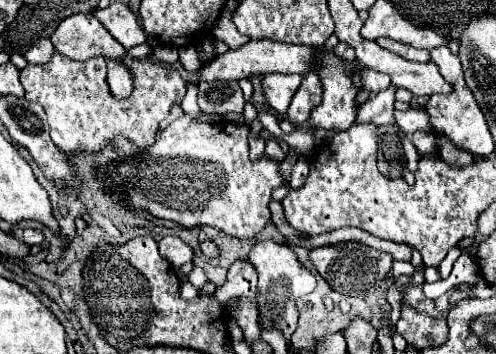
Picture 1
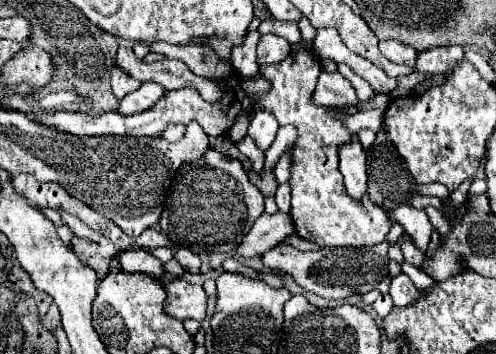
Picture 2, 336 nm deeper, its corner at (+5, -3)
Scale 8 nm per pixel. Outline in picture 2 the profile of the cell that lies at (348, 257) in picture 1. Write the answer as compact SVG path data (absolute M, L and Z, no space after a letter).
M388 241L372 245L372 247L362 247L362 249L348 249L348 247L322 247L318 251L296 251L288 245L278 245L262 255L264 265L272 269L280 269L288 275L294 277L294 281L310 293L316 293L320 297L338 297L340 293L334 295L334 289L340 289L344 295L364 295L372 289L378 287L378 283L388 275Z

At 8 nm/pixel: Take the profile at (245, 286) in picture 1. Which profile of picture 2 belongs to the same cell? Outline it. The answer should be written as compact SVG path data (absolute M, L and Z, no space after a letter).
M174 279L166 287L166 311L184 321L184 319L196 319L202 321L206 317L206 303L208 295L204 287L200 285L190 285L184 279Z

